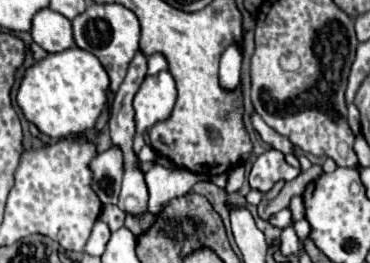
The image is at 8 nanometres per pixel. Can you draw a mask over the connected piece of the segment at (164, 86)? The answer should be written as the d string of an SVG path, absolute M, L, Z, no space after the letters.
M168 70L146 76L134 96L134 122L136 122L136 152L144 146L144 132L150 130L156 122L168 118L176 102L176 82Z

